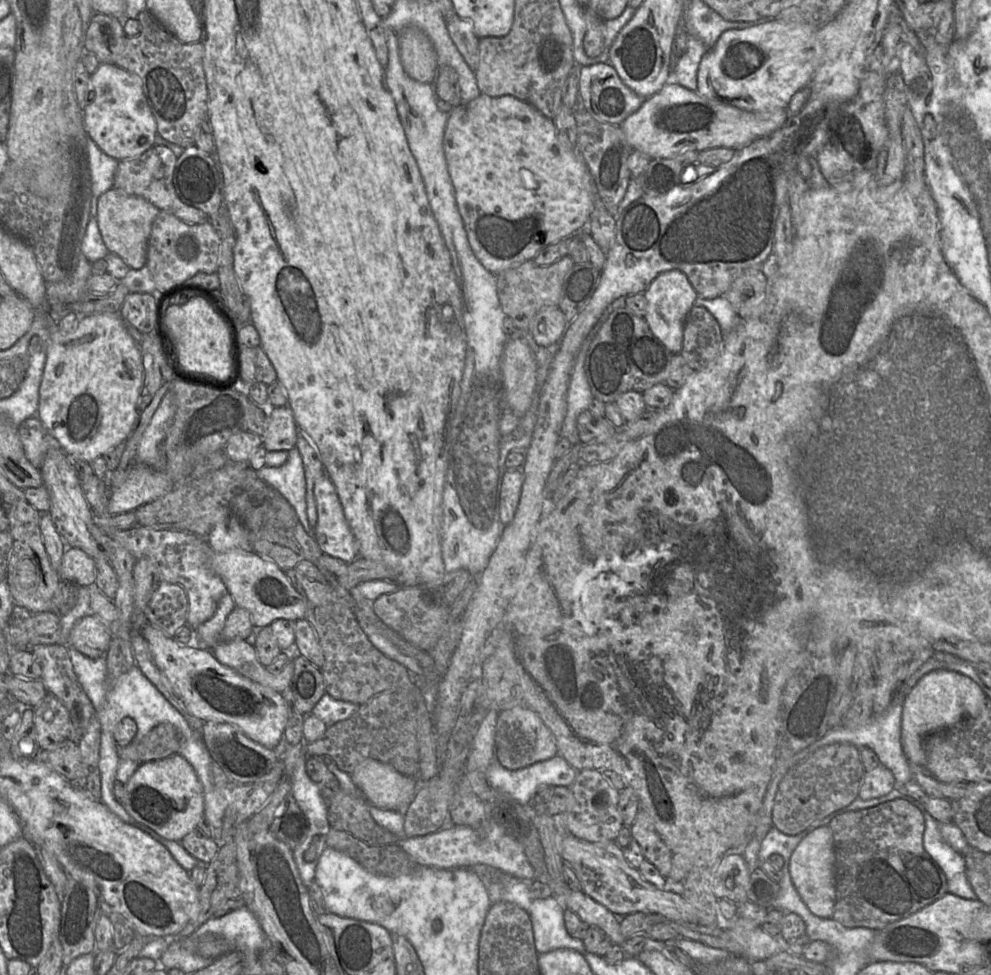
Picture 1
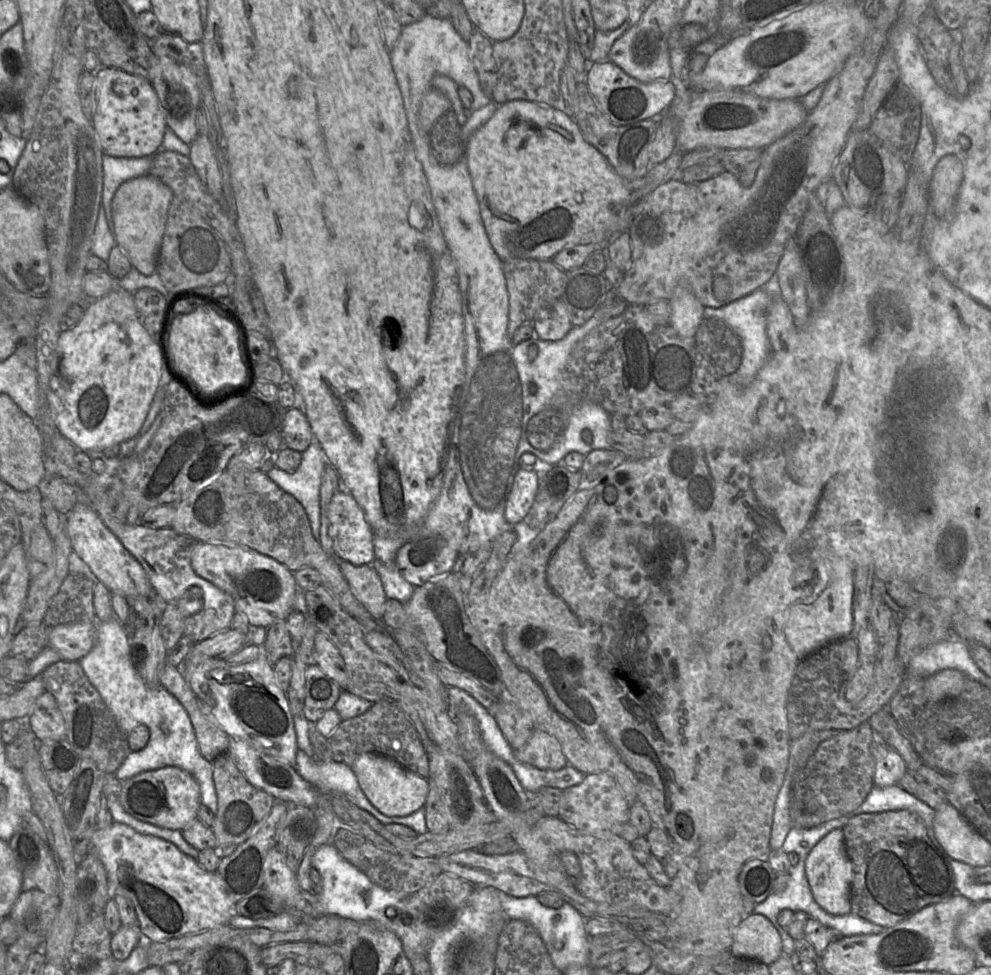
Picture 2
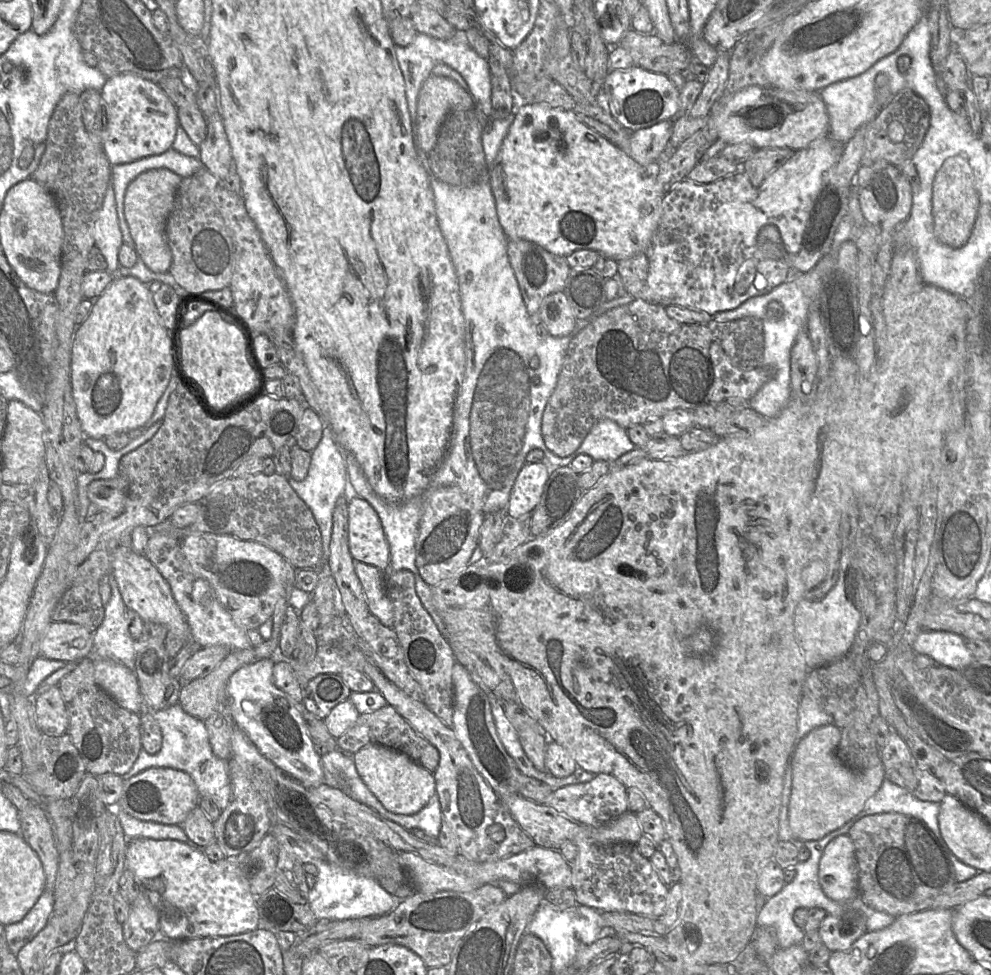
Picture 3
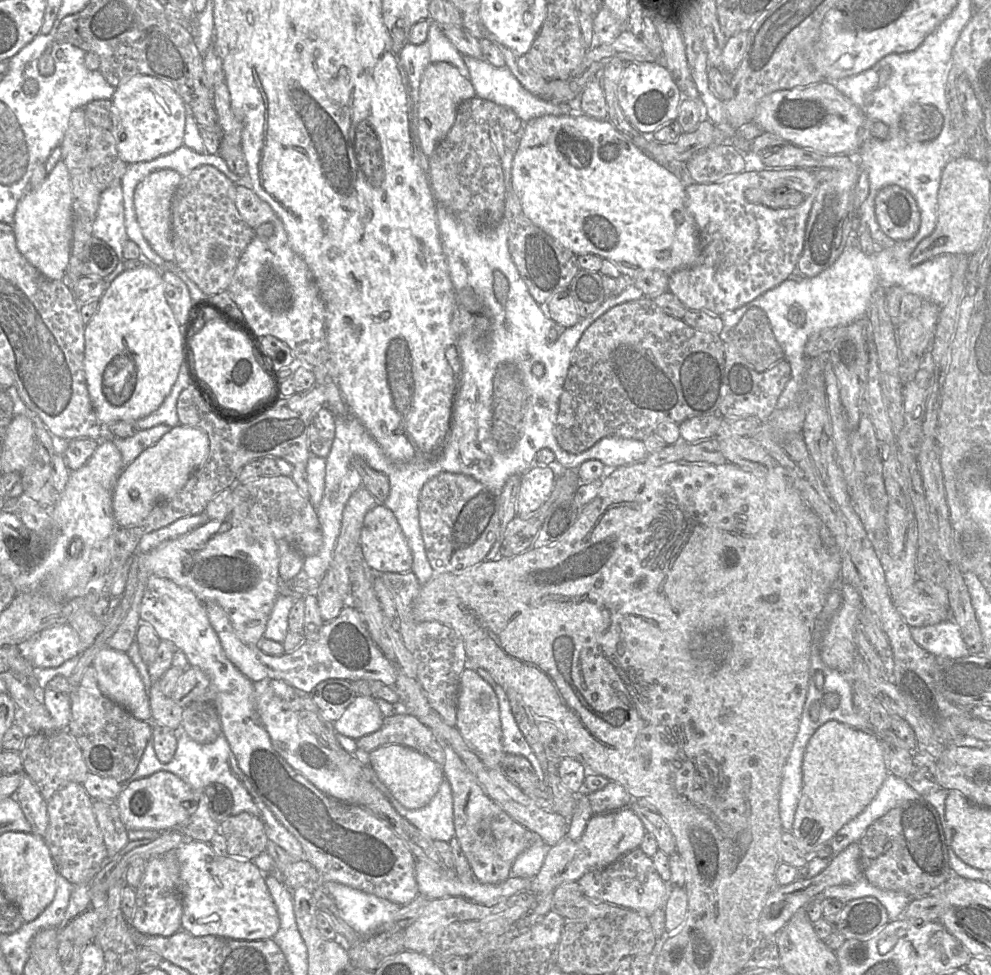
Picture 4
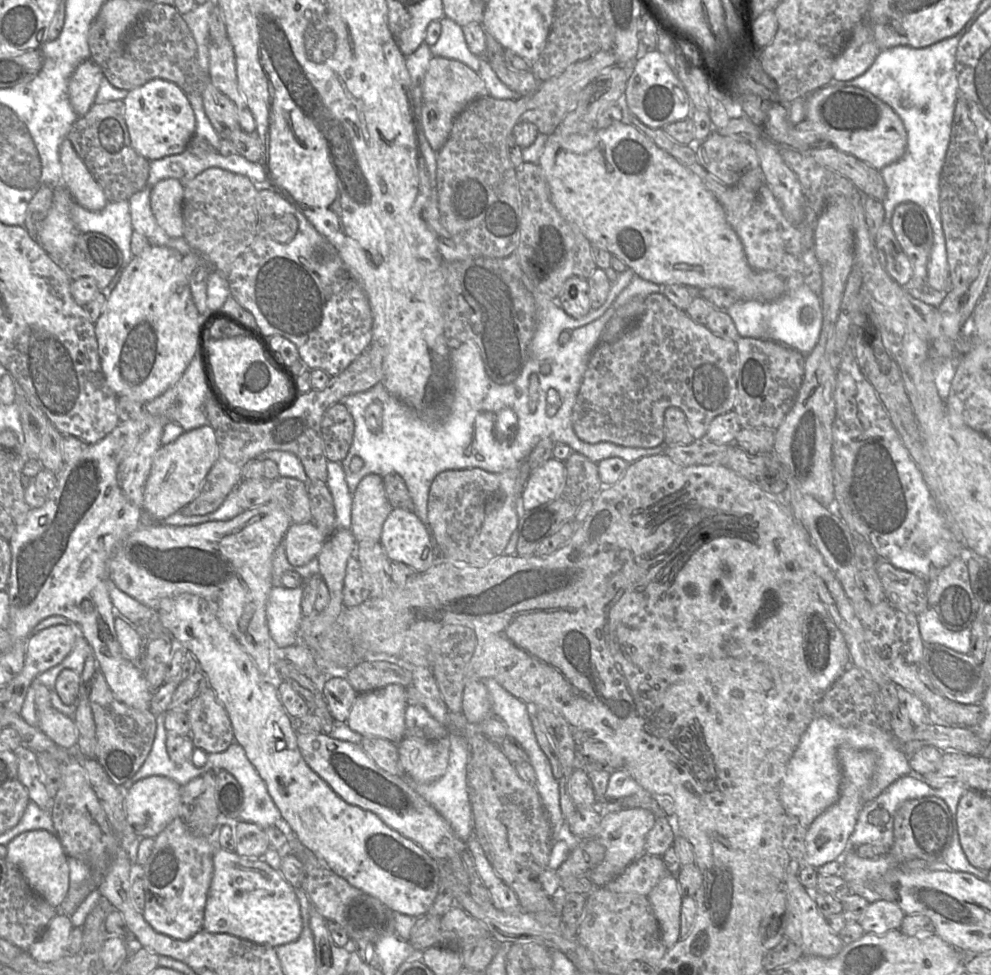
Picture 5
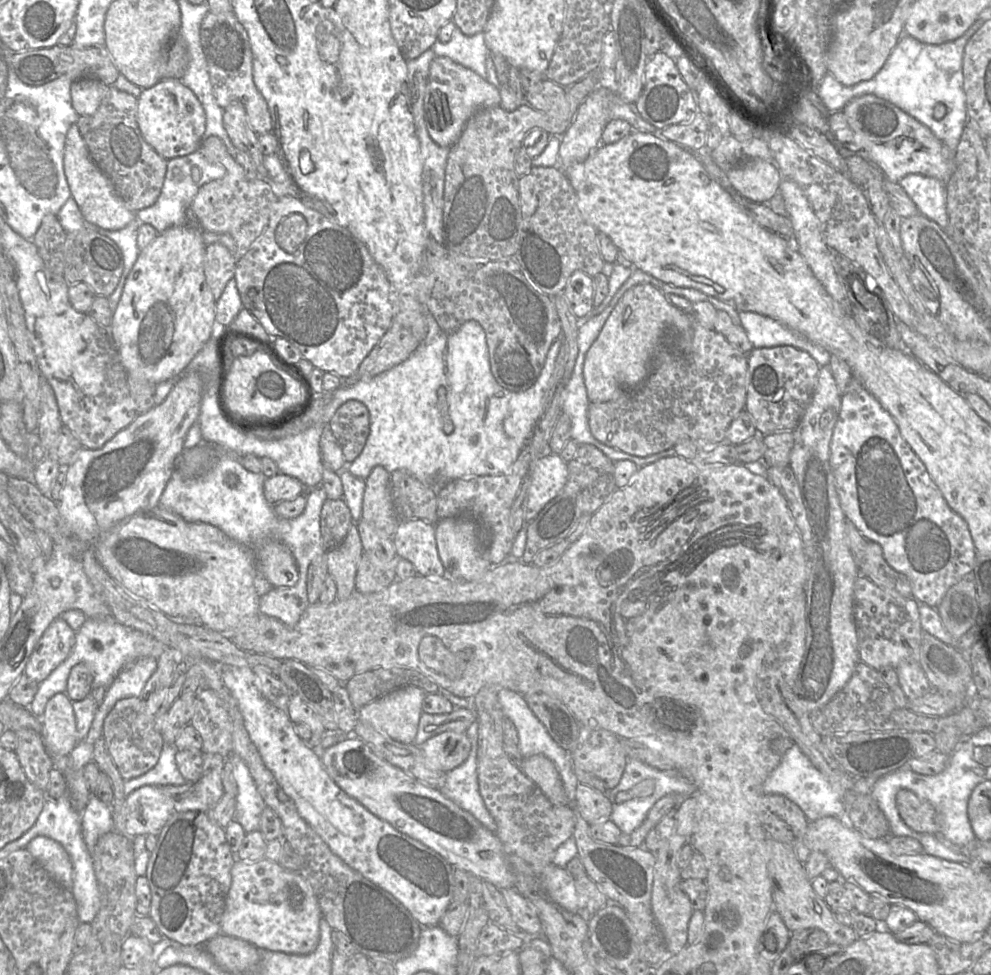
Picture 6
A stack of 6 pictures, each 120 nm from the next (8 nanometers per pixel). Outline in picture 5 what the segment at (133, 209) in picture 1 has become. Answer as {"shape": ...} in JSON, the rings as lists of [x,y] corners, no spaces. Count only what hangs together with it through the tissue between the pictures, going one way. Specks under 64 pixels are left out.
{"shape":[[[163,179],[151,189],[150,206],[159,226],[171,238],[183,236],[184,187],[174,179]]]}

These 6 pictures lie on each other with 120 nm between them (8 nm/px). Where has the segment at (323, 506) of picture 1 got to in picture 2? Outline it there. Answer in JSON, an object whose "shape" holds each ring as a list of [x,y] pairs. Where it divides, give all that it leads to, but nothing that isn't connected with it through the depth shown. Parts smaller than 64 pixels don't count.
{"shape":[[[336,492],[328,505],[327,517],[334,556],[355,566],[371,564],[374,559],[374,532],[353,496]]]}

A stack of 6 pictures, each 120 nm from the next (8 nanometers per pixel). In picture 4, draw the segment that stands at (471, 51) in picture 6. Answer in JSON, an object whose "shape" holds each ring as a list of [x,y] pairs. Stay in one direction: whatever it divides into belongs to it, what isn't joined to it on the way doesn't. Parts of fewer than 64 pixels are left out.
{"shape":[[[431,21],[426,41],[430,48],[430,63],[447,62],[455,66],[460,74],[470,79],[469,70],[461,54],[443,32],[442,26]]]}

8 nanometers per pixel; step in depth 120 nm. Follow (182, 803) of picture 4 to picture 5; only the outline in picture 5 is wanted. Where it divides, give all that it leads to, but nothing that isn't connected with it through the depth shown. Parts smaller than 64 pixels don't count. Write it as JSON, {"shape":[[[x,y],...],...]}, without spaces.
{"shape":[[[150,776],[124,790],[126,818],[139,837],[155,838],[179,816],[180,789],[174,780],[164,776]]]}

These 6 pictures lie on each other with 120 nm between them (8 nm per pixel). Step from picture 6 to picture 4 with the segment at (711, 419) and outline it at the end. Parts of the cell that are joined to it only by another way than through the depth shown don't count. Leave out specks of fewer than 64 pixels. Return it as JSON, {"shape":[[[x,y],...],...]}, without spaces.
{"shape":[[[650,297],[612,307],[585,330],[572,352],[554,428],[558,445],[568,453],[579,454],[604,437],[643,441],[662,422],[681,424],[692,417],[718,414],[724,398],[724,359],[720,336],[671,316]]]}

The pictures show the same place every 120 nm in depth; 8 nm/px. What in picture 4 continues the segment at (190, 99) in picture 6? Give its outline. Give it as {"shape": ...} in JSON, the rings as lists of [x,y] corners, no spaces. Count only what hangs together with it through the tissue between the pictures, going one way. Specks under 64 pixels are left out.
{"shape":[[[136,75],[115,89],[111,101],[120,118],[117,150],[124,162],[152,161],[183,146],[188,107],[169,84],[149,75]]]}

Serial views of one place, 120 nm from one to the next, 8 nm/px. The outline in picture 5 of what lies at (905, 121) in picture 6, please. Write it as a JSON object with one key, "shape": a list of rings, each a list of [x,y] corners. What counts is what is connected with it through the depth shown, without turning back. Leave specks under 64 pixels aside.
{"shape":[[[827,85],[810,94],[805,102],[805,120],[813,124],[823,143],[851,154],[881,170],[899,160],[907,147],[907,131],[901,118],[886,103],[855,87]]]}

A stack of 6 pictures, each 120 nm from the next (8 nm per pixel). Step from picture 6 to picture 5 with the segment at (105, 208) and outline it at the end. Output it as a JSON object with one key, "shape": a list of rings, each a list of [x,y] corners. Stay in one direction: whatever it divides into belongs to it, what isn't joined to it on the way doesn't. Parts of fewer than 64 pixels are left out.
{"shape":[[[68,138],[60,146],[60,162],[63,184],[79,205],[90,211],[100,211],[109,203]]]}

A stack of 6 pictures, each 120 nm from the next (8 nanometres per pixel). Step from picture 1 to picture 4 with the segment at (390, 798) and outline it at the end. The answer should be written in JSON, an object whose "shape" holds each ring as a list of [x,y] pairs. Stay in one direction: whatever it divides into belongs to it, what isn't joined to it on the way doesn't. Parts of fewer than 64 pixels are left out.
{"shape":[[[399,744],[381,746],[369,752],[370,781],[386,796],[407,809],[425,806],[444,780],[442,765],[422,753]]]}

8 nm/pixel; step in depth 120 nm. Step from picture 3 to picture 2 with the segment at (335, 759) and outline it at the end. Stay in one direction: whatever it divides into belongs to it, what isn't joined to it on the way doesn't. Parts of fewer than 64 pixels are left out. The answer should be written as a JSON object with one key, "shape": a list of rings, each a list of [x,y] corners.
{"shape":[[[301,713],[301,714],[298,714],[298,715],[295,715],[295,716],[293,716],[293,717],[294,717],[294,725],[295,725],[295,732],[296,732],[296,737],[297,737],[297,746],[298,746],[297,757],[296,757],[296,764],[295,764],[293,767],[294,767],[294,768],[296,769],[296,771],[301,775],[301,777],[302,777],[304,780],[306,780],[307,782],[309,782],[311,785],[313,785],[315,788],[317,788],[319,791],[321,791],[323,794],[330,794],[331,796],[342,796],[342,797],[346,798],[349,802],[355,804],[357,807],[360,807],[361,809],[367,811],[367,812],[370,813],[372,816],[373,816],[373,814],[375,814],[375,813],[373,812],[373,810],[376,810],[376,811],[377,811],[378,813],[380,813],[381,815],[383,815],[383,816],[385,816],[385,817],[391,819],[391,817],[393,817],[393,816],[386,816],[386,815],[384,815],[384,814],[381,813],[377,808],[375,808],[375,807],[373,806],[373,804],[368,800],[368,798],[365,796],[365,794],[364,794],[363,791],[361,790],[361,788],[360,788],[360,786],[359,786],[359,784],[358,784],[357,778],[356,778],[356,776],[355,776],[355,774],[354,774],[354,772],[352,771],[352,768],[351,768],[350,766],[346,765],[344,762],[335,762],[335,761],[333,761],[332,759],[331,759],[331,761],[329,761],[329,762],[321,763],[321,764],[317,764],[317,763],[315,763],[315,762],[313,761],[313,759],[312,759],[312,756],[313,756],[313,749],[312,749],[312,745],[311,745],[311,743],[310,743],[310,740],[309,740],[309,733],[308,733],[308,732],[309,732],[309,722],[307,722],[306,717],[305,717],[302,713]]]}

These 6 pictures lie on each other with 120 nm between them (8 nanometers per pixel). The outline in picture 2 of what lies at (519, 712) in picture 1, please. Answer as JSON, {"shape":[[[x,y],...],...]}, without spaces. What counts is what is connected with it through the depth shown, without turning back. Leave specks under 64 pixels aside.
{"shape":[[[534,728],[528,741],[514,750],[514,756],[540,769],[559,770],[568,765],[557,739],[540,728]]]}

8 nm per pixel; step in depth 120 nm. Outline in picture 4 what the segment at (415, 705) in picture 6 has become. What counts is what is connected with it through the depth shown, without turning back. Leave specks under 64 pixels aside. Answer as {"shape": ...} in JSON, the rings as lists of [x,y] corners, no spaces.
{"shape":[[[358,695],[333,726],[337,733],[357,740],[380,729],[384,718],[373,696]]]}

